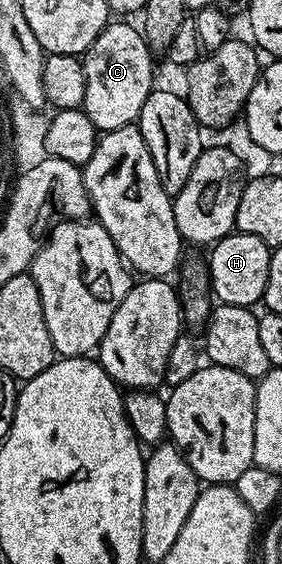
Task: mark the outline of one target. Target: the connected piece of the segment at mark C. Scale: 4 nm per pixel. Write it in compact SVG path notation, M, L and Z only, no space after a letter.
M111 21L96 36L96 40L86 49L82 58L82 67L86 77L86 95L82 101L81 109L85 110L88 120L92 120L94 127L99 132L124 128L125 126L135 125L144 108L144 100L148 100L151 90L155 89L154 82L154 58L155 55L146 42L146 36L137 25L129 26L129 21Z

